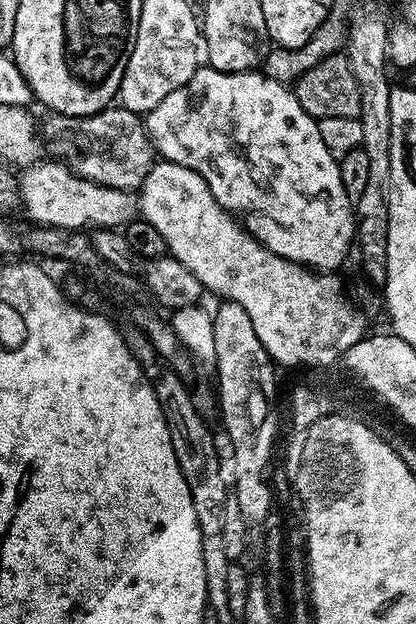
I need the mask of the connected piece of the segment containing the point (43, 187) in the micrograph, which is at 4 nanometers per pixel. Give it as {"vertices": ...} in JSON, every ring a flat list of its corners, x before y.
{"vertices":[[58,159,39,160,37,165,28,165,21,170,18,177,18,196,21,208,26,208,25,216,35,225,50,226,52,228,85,230,86,224,90,227,117,230,135,220,140,209,140,201,133,192,124,189,113,189,98,185,83,177,77,177,66,164]]}

